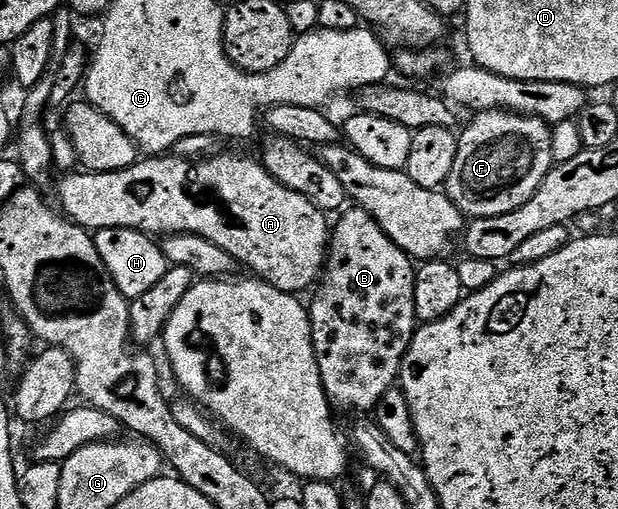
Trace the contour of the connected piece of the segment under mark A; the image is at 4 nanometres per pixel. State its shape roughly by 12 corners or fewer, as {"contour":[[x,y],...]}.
{"contour":[[257,158],[59,178],[84,229],[198,235],[278,291],[321,280],[324,210]]}

